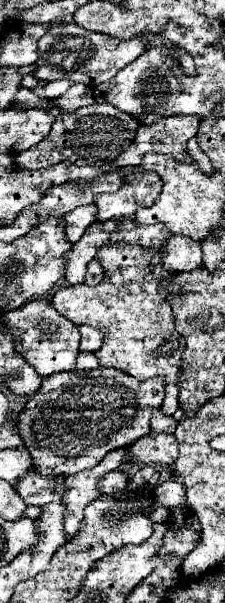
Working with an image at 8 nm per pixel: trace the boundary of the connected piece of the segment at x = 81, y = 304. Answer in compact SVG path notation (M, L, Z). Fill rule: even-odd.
M132 244L104 246L100 248L98 258L108 276L96 286L80 284L80 286L60 288L54 294L52 304L62 316L66 316L78 326L82 324L90 326L90 320L98 320L94 326L104 332L104 344L100 346L100 350L94 352L100 366L122 370L138 380L162 376L166 398L160 409L163 413L172 416L176 408L179 408L176 372L180 370L180 362L182 362L182 352L180 352L182 336L174 330L174 318L170 312L170 304L166 302L168 286L172 284L174 274L168 274L162 268L162 256L164 256L162 250L158 254L146 254L144 248ZM170 340L178 342L174 354L154 356L154 348Z

